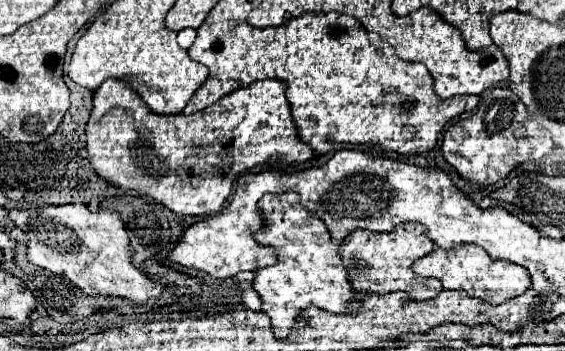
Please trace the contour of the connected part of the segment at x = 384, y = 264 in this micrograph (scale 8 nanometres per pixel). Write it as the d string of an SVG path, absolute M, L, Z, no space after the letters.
M400 223L400 227L388 231L388 233L376 233L376 231L364 231L356 229L344 239L340 245L340 255L344 259L344 267L348 271L358 275L364 275L368 281L366 289L362 293L374 293L374 295L386 295L394 291L404 291L410 295L412 301L428 301L434 299L442 291L442 283L438 279L422 279L412 271L412 265L416 259L422 259L434 249L432 239L428 239L428 231L420 223Z

